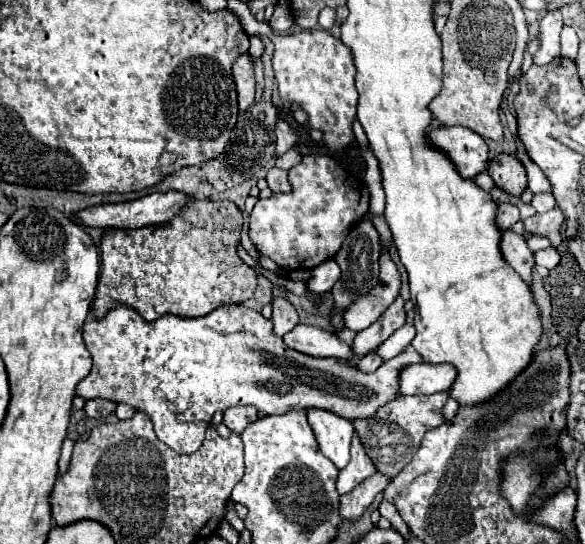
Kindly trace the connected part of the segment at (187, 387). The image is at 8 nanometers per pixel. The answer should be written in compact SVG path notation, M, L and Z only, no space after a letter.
M242 304L220 306L202 318L180 318L166 314L150 324L142 320L132 308L118 306L112 308L106 318L92 318L84 324L84 342L92 354L94 366L90 374L78 384L76 394L84 400L106 398L116 404L128 404L146 412L152 418L156 436L178 454L192 454L200 448L214 412L240 404L252 404L262 414L286 414L290 410L322 408L346 420L372 418L378 408L398 398L396 372L408 364L420 362L420 356L412 346L408 346L400 356L386 360L376 372L370 374L364 374L356 366L344 364L340 360L304 356L302 352L290 350L284 340L272 332L270 320Z

